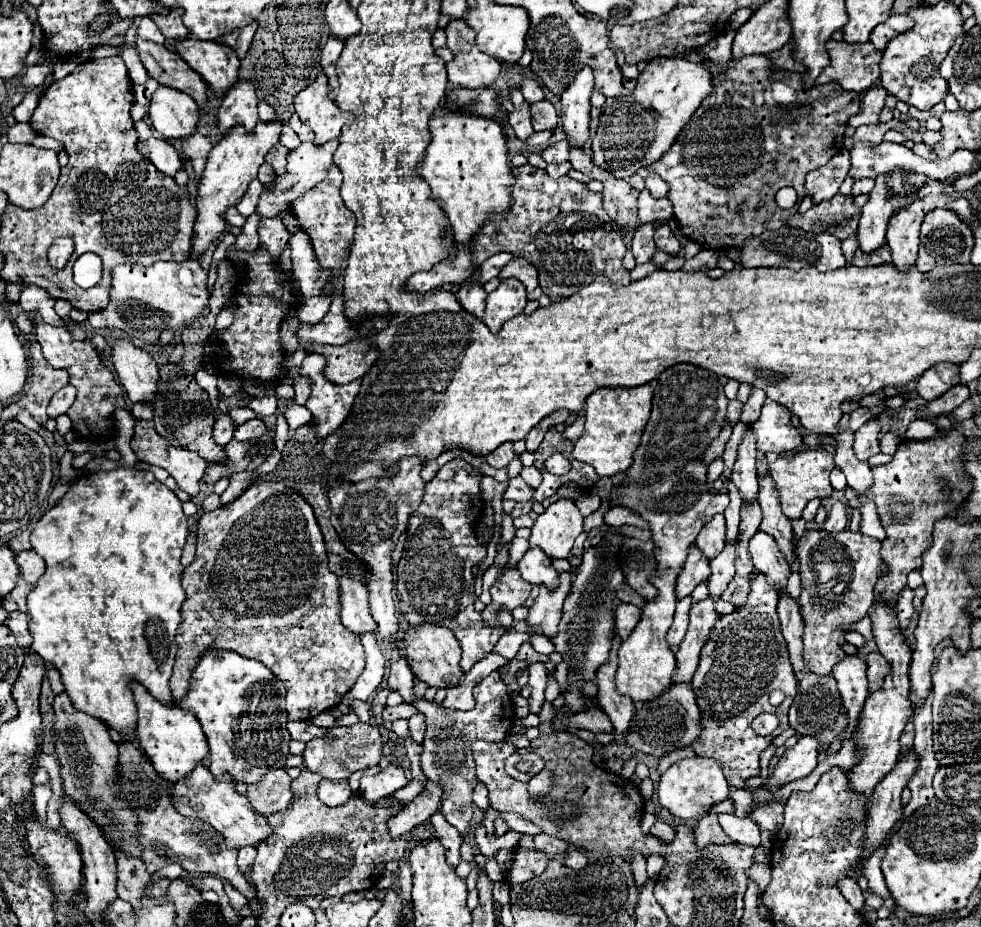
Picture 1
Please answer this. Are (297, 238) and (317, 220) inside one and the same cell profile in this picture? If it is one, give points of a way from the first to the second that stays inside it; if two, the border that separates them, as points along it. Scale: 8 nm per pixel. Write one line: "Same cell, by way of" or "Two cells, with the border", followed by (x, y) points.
Two cells, with the border (301, 230), (309, 236), (315, 257), (321, 269), (330, 271), (329, 278), (323, 287), (322, 295)

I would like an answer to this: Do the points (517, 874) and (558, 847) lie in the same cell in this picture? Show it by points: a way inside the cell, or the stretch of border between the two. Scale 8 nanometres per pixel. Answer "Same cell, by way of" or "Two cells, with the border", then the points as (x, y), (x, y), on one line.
Two cells, with the border (532, 836), (534, 848), (538, 852), (544, 853), (545, 855), (547, 855), (548, 858), (550, 858)

